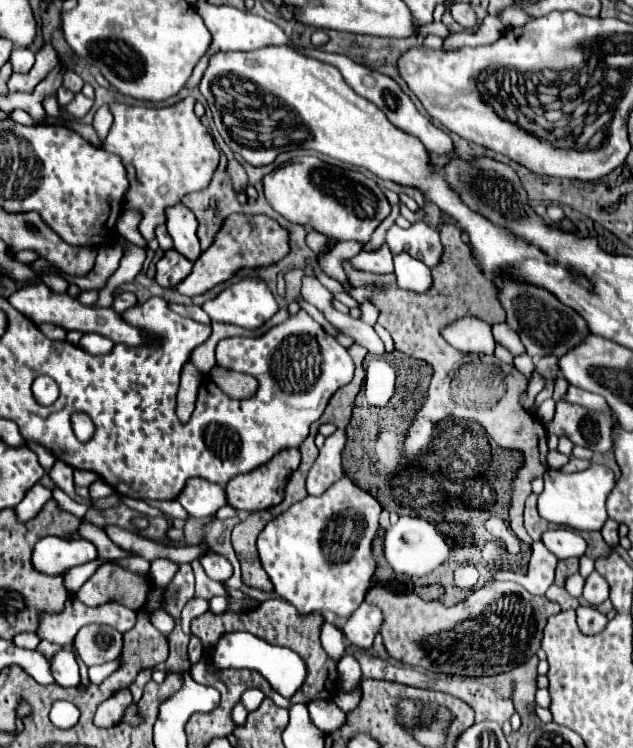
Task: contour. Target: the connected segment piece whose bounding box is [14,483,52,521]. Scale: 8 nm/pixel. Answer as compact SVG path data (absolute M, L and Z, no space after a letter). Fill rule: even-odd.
M36 483L28 493L26 497L14 507L16 511L16 519L18 521L30 521L32 517L36 517L36 513L40 513L40 509L52 499L52 491L46 489L44 485Z

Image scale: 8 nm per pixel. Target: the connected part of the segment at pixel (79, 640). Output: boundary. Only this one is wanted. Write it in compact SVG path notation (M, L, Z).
M86 625L78 631L74 639L74 649L78 651L80 659L92 667L92 665L102 665L120 655L122 649L122 635L108 627L108 625Z

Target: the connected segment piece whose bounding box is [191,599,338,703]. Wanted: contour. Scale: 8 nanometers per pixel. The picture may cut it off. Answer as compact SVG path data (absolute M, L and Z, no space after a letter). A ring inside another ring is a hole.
M268 599L268 601L260 603L254 611L246 611L246 613L222 613L222 615L204 613L198 619L192 621L191 631L202 639L204 647L214 647L214 643L220 639L220 635L224 635L228 631L248 631L248 633L260 635L260 639L264 639L272 645L282 645L282 647L288 647L288 649L296 651L304 659L304 663L308 665L308 677L306 677L304 685L296 691L292 701L308 703L316 697L330 697L332 695L330 691L334 687L334 679L338 677L336 663L326 655L326 651L320 645L322 625L324 625L324 617L320 613L300 615L288 601ZM328 673L330 673L330 685L326 685Z

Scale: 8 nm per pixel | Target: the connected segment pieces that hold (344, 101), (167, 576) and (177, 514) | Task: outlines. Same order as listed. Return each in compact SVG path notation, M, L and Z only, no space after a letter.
M286 45L264 47L264 49L256 49L256 51L214 53L208 61L208 67L204 71L204 77L198 85L198 89L204 95L204 99L208 101L208 107L214 115L216 129L222 135L222 139L226 141L226 145L234 153L242 155L244 161L248 161L250 165L268 165L276 159L278 153L284 153L284 151L312 149L312 151L330 155L334 159L352 163L356 167L364 167L364 169L372 171L376 177L390 179L390 181L396 181L402 185L414 185L414 187L422 189L424 195L428 199L432 199L444 213L448 213L450 217L454 217L458 221L462 231L470 237L474 259L478 261L480 271L490 279L494 277L494 271L506 263L522 261L524 257L526 259L540 259L540 251L536 247L532 249L532 245L528 245L518 235L510 233L508 229L500 229L500 227L492 225L488 219L484 219L482 215L470 211L458 199L458 195L450 191L442 173L432 171L430 161L428 161L428 151L424 149L424 145L416 137L394 127L376 105L372 105L364 97L356 95L344 83L340 71L328 63L322 63L322 61L312 59L312 57L304 57Z
M154 559L152 561L152 567L150 567L150 579L160 585L160 587L166 587L170 583L170 579L174 577L178 565L168 561L168 559Z
M148 501L148 505L160 509L164 515L168 515L168 517L172 517L172 519L182 519L182 521L190 519L190 517L184 513L184 507L182 507L178 501Z

